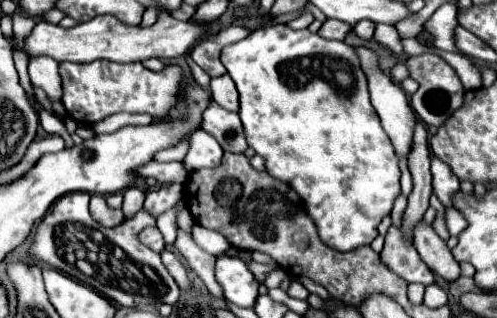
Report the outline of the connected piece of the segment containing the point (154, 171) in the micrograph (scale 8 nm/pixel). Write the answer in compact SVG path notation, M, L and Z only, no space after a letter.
M153 159L139 168L139 177L152 177L162 184L182 183L187 176L183 161L157 162Z

